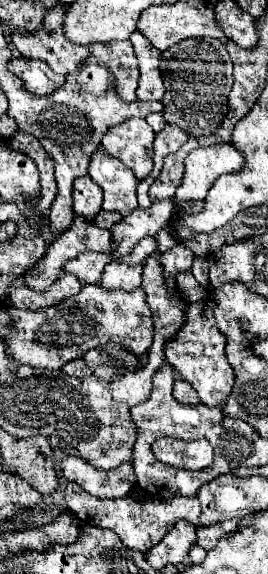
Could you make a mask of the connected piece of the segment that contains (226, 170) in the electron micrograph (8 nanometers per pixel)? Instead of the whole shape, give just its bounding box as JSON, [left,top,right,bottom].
[175,142,243,200]

